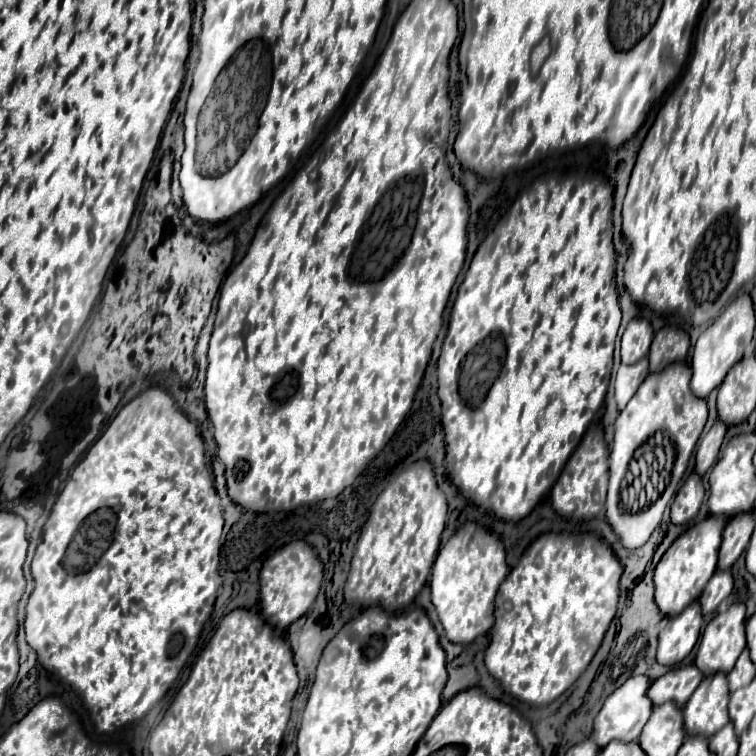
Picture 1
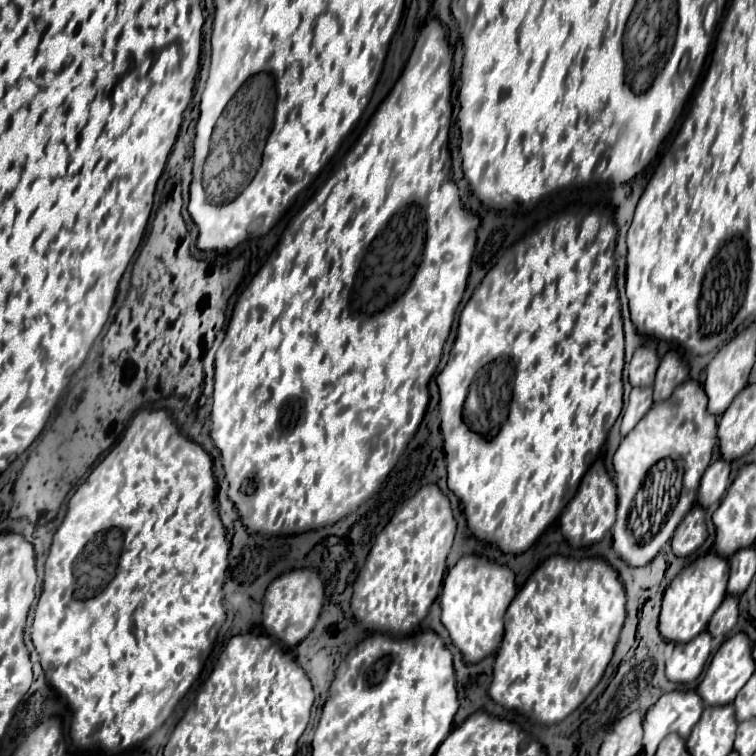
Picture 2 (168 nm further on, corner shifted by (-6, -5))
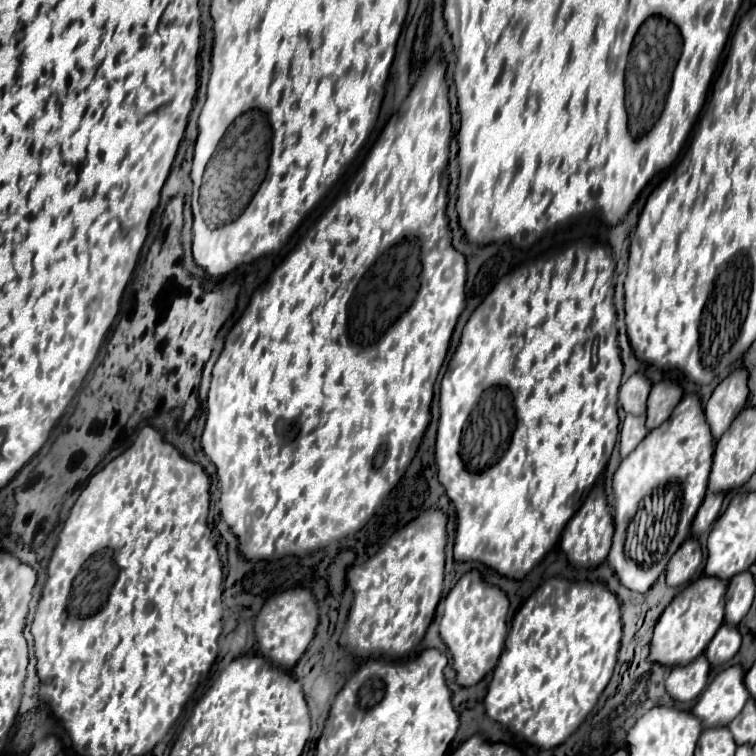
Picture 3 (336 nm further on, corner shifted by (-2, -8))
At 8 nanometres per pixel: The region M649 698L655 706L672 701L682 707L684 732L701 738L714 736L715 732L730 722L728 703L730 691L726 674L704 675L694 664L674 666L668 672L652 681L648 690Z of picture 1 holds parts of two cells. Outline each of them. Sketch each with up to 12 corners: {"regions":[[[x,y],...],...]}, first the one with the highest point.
{"regions":[[[695,663],[678,664],[652,681],[655,706],[682,707],[699,687]],[[726,674],[704,675],[682,706],[684,732],[709,738],[730,722]]]}

